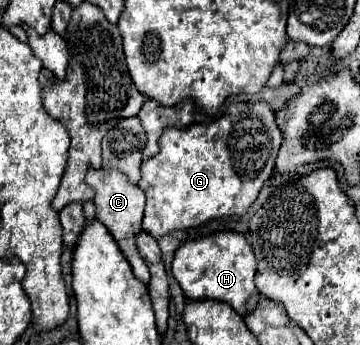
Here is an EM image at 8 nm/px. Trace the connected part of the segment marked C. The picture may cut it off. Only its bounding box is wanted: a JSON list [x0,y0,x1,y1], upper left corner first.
[85,167,149,283]

